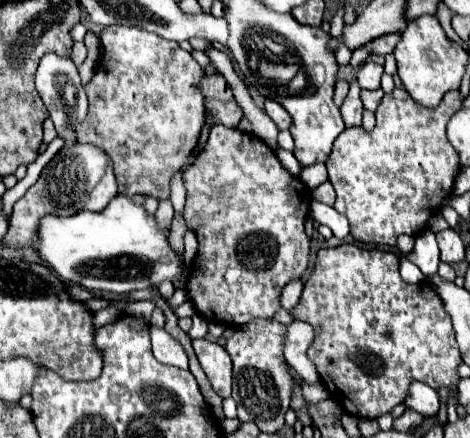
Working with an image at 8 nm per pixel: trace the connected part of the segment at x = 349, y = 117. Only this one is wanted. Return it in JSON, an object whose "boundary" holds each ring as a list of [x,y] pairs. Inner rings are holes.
{"boundary":[[[351,82],[351,90],[341,106],[341,114],[343,114],[343,122],[347,128],[353,126],[361,126],[361,116],[363,116],[363,104],[361,104],[361,88],[357,82]]]}

